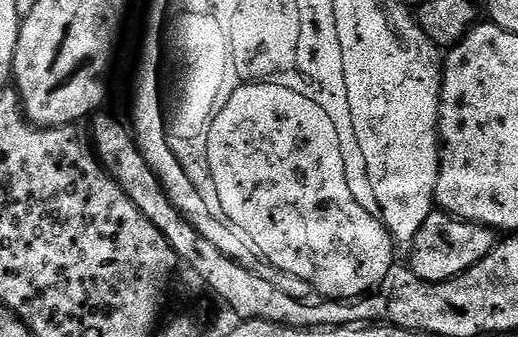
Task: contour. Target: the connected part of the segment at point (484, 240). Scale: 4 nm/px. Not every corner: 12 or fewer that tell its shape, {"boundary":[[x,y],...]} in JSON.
{"boundary":[[433,212],[411,245],[409,269],[449,280],[495,247],[496,231]]}

